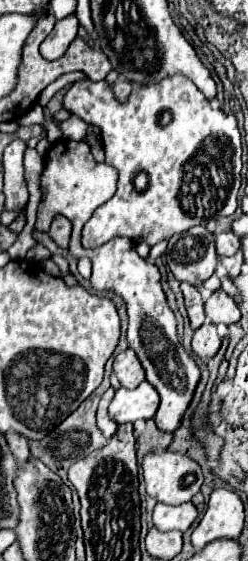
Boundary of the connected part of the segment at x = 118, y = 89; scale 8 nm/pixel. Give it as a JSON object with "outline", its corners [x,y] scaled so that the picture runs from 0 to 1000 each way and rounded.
{"outline":[[[464,146],[456,150],[456,168],[464,168],[464,175],[488,182],[504,182],[512,175],[520,175],[520,168],[528,168],[528,160],[536,160],[536,153],[528,153],[528,146]]]}

